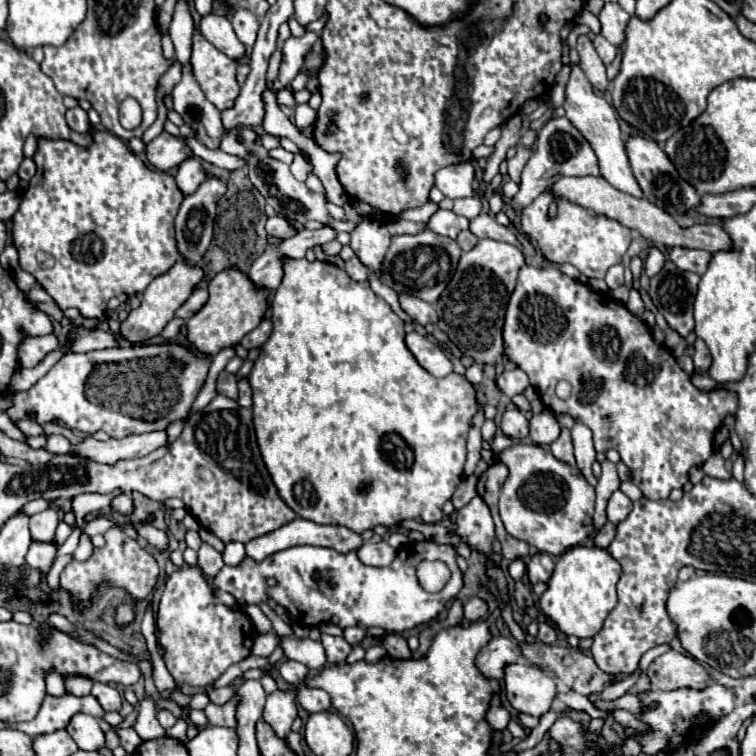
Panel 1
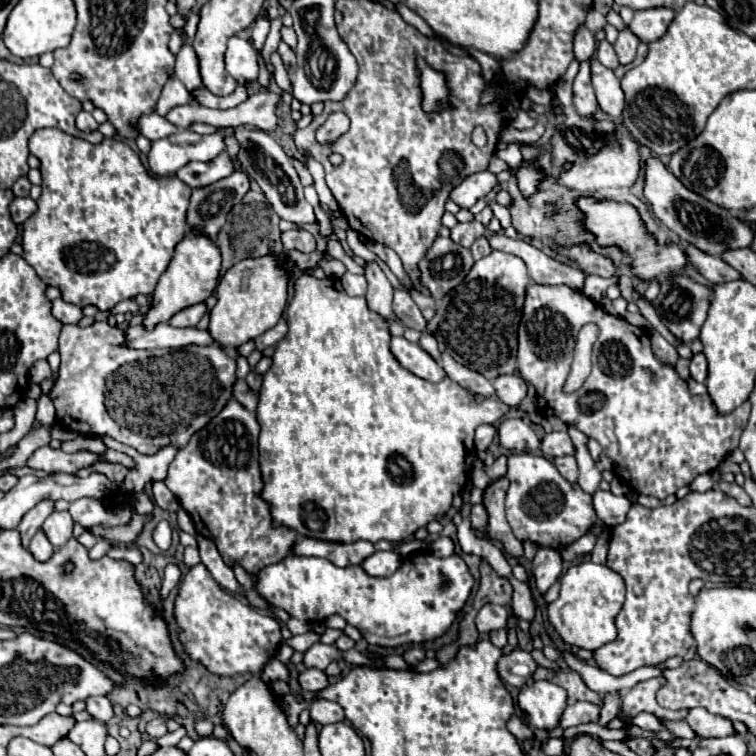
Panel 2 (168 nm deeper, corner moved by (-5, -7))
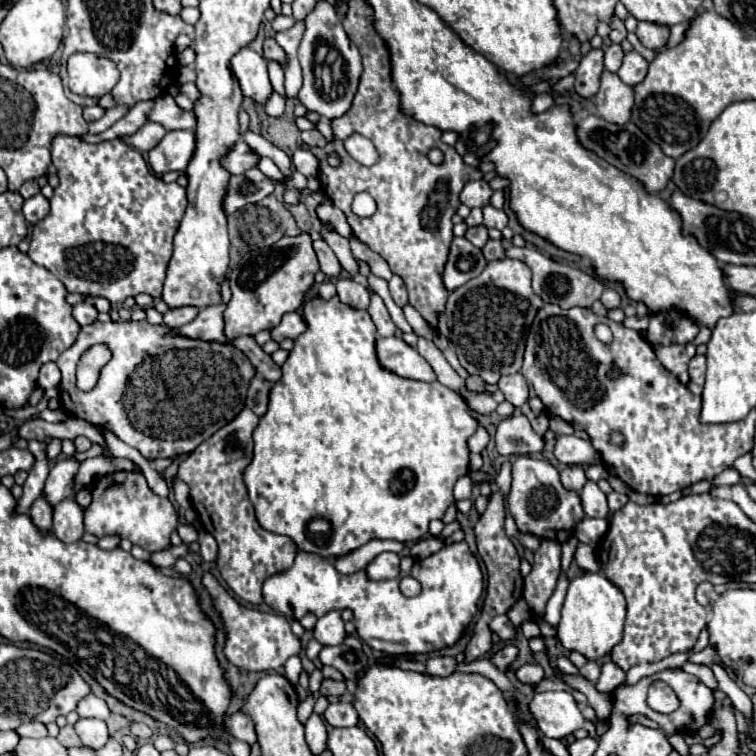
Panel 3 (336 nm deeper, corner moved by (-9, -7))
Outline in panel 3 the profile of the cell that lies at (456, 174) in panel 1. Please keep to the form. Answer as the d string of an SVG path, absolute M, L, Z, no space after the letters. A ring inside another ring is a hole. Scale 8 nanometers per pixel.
M480 179L480 181L468 181L460 193L460 201L464 205L468 205L470 209L472 207L486 207L490 203L490 197L492 197L492 189L490 185Z

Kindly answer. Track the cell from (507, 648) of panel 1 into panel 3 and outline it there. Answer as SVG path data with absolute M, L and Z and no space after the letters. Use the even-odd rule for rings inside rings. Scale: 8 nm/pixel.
M526 663L526 665L522 665L522 667L516 671L516 677L518 677L522 683L536 685L536 683L544 677L544 669L542 669L538 663Z

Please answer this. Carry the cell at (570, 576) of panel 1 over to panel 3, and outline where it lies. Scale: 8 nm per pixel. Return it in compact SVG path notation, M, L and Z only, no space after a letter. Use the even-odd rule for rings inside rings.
M582 573L570 581L566 601L562 607L562 619L558 623L558 641L568 651L578 651L590 661L598 661L622 641L626 617L626 599L616 585L612 585L602 573Z

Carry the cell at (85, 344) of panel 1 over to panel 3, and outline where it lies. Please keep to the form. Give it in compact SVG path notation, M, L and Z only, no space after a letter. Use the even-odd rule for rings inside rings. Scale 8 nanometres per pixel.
M214 305L214 307L204 307L198 311L198 317L190 323L186 323L180 331L174 331L184 335L184 337L190 337L190 339L204 339L204 341L220 341L220 343L226 343L226 337L224 337L224 319L222 319L222 313L224 313L226 305Z

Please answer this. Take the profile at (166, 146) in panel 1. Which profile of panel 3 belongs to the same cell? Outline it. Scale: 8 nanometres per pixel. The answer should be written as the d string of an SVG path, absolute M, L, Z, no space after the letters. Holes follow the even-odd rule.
M168 131L162 141L150 149L148 163L156 175L168 171L184 171L194 155L194 133L192 131Z

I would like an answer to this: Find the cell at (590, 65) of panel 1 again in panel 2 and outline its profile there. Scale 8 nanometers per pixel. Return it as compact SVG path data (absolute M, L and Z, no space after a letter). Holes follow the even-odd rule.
M596 57L590 59L590 67L592 67L592 85L600 109L606 111L610 117L620 117L624 109L624 93L620 89L620 79L616 79L612 69L602 67L602 63L598 63Z

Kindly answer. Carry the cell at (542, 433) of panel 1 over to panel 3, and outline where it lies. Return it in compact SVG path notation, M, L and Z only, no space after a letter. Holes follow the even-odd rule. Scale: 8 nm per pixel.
M562 435L556 439L554 455L566 465L596 465L600 461L598 451L590 441L578 439L576 435Z

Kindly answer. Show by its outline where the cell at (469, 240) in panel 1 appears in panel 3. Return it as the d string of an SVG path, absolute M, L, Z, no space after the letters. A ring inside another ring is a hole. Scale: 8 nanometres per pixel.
M492 239L484 245L482 253L484 253L484 257L486 257L488 261L504 259L504 257L506 257L506 255L504 255L504 247L502 247L502 241L492 241Z

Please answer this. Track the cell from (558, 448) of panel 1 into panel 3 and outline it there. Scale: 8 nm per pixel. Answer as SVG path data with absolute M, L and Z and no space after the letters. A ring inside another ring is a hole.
M570 465L564 471L560 471L560 479L562 479L562 485L570 491L580 491L584 487L584 483L588 481L584 475L584 469L580 465Z

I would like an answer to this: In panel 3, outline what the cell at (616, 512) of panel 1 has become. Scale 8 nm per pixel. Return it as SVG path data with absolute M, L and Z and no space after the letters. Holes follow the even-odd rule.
M586 481L586 487L582 487L582 491L578 495L582 499L582 509L584 509L586 517L606 519L610 515L606 495L600 491L600 487L594 481Z

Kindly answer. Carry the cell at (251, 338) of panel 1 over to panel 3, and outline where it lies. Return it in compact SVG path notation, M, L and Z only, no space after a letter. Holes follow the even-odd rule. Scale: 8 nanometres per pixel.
M286 313L282 317L282 323L278 327L272 329L272 339L274 341L284 341L286 337L296 339L298 335L302 335L306 331L306 321L302 319L300 313Z

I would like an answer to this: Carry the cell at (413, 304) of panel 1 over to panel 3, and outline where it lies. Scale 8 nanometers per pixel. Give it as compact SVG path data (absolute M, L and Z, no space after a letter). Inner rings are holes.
M392 275L392 279L388 281L388 289L390 289L390 295L392 295L392 299L394 299L394 303L398 307L404 307L408 303L408 295L406 295L404 281L398 275Z

